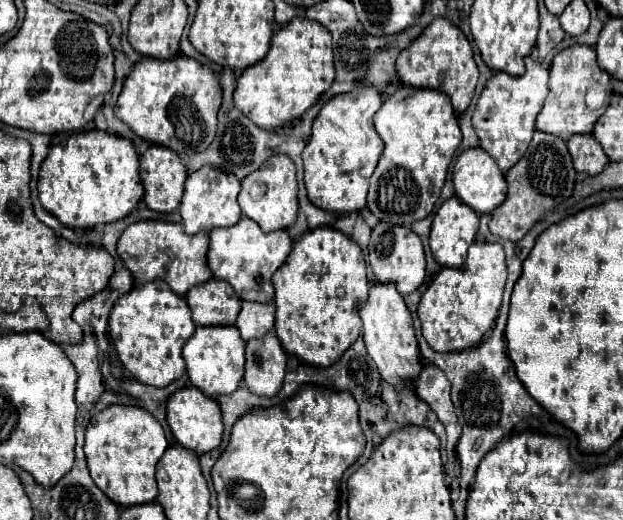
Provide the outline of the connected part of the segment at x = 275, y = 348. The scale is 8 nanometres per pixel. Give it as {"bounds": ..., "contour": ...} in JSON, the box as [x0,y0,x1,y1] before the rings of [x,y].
{"bounds":[245,333,285,395],"contour":[[[267,333],[259,339],[247,341],[247,363],[245,363],[245,385],[255,395],[275,395],[283,385],[285,375],[285,349],[281,347],[275,333]]]}

